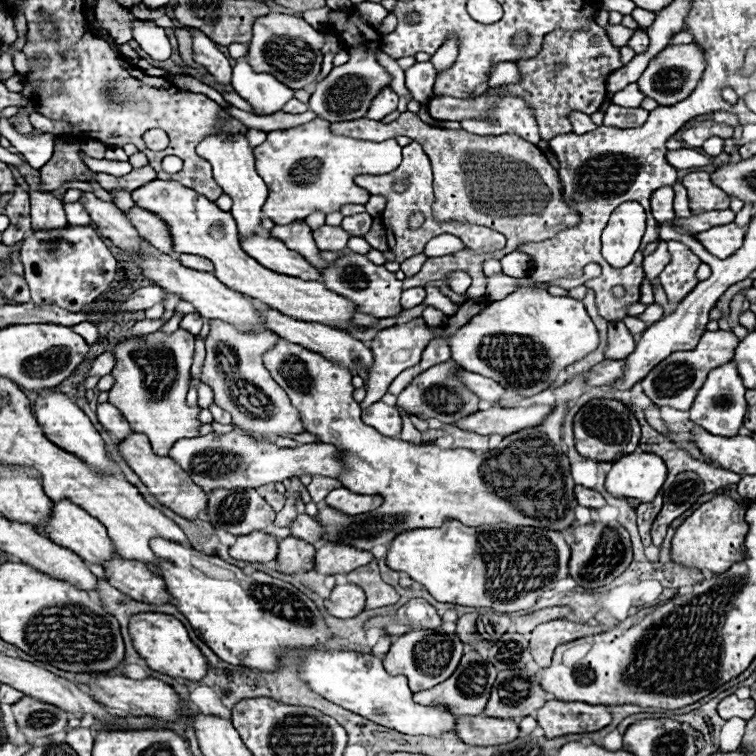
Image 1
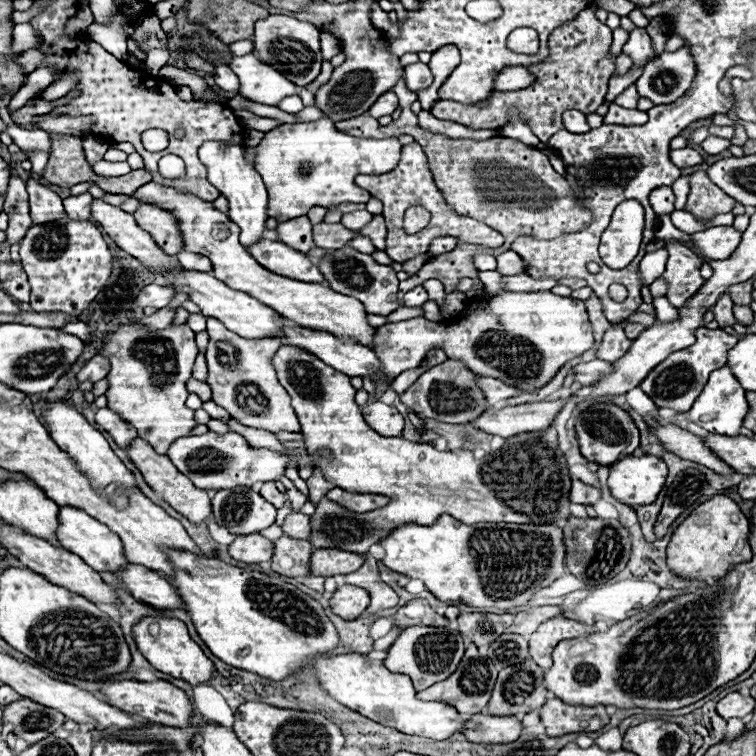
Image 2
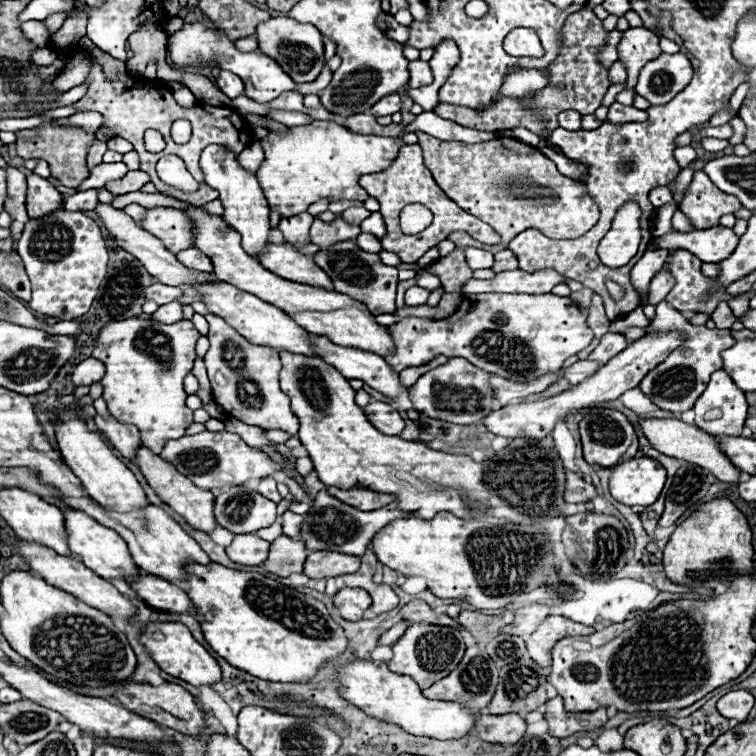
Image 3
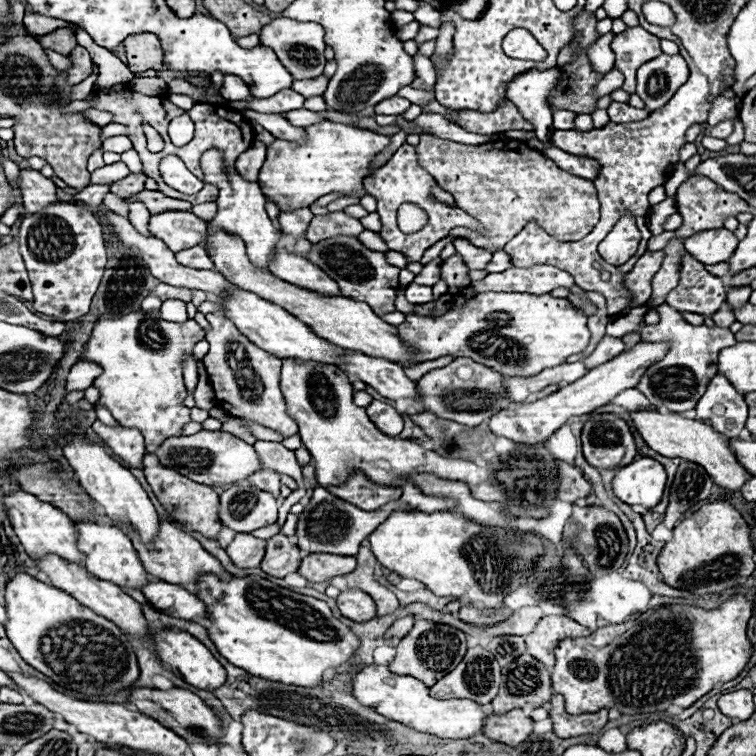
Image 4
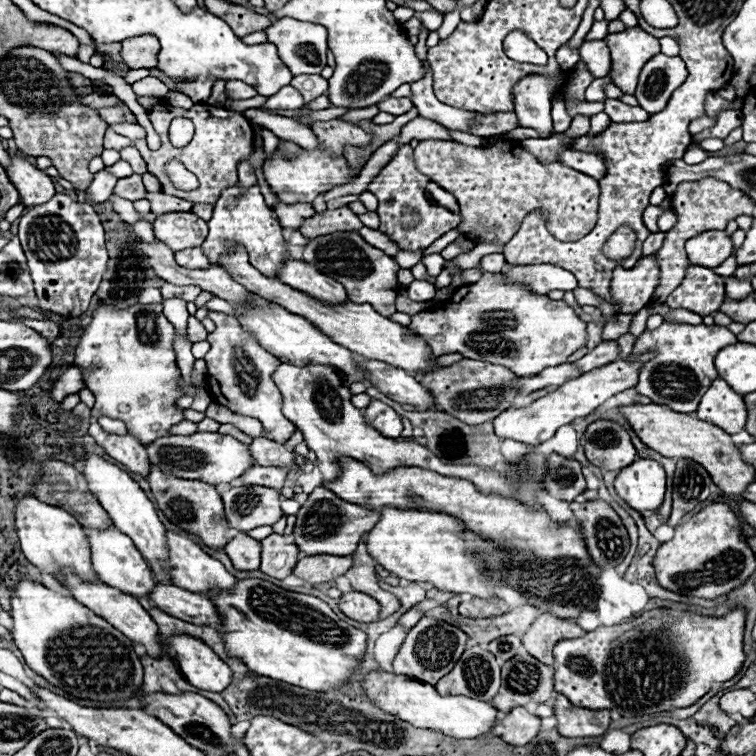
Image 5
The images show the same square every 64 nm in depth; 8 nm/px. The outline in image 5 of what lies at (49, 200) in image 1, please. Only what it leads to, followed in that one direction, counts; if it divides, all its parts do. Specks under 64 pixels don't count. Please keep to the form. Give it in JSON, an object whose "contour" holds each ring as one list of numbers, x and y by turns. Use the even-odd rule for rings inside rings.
{"contour":[[20,154,10,156,10,166,8,166,8,176,14,182,14,186,20,192,22,204,26,208,30,206,38,206,42,202,48,202,56,190,54,190,54,182,50,176,46,176,42,170,38,170,36,166,32,166,26,158,22,158]]}

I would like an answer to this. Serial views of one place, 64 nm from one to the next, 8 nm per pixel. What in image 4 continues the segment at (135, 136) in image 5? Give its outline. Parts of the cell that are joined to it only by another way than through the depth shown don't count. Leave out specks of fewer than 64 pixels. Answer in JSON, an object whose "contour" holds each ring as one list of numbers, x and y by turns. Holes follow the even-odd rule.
{"contour":[[106,124,101,128,101,138,104,141,107,137,128,134,128,126,124,124]]}

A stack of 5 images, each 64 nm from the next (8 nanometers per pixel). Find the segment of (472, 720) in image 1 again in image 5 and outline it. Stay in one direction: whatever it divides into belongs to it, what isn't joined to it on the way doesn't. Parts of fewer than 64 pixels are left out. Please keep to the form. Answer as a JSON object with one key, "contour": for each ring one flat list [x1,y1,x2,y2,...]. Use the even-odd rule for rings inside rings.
{"contour":[[518,706,518,708,512,708,504,718,500,718,492,726,492,732,494,732,494,736,502,738,508,744,526,746,528,742,532,742,534,736,538,736,540,722,542,720,538,716,534,716,526,708]]}

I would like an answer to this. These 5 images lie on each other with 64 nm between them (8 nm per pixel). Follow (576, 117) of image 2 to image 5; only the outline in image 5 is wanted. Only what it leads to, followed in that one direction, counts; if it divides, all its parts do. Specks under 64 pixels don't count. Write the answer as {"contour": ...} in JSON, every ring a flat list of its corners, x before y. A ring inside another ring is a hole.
{"contour":[[554,100,554,102,552,102,552,122,554,122,552,132,556,132,556,134,566,132,566,130,570,128,572,118,568,116,568,112,566,112,562,100]]}

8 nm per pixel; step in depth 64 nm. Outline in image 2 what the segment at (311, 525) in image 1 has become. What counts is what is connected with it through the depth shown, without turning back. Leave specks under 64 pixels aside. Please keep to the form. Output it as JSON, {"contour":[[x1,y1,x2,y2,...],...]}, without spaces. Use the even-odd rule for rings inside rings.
{"contour":[[292,512,286,516,282,530,284,534,290,534,290,538,308,538,308,526,310,526,310,518,306,514,300,512]]}

